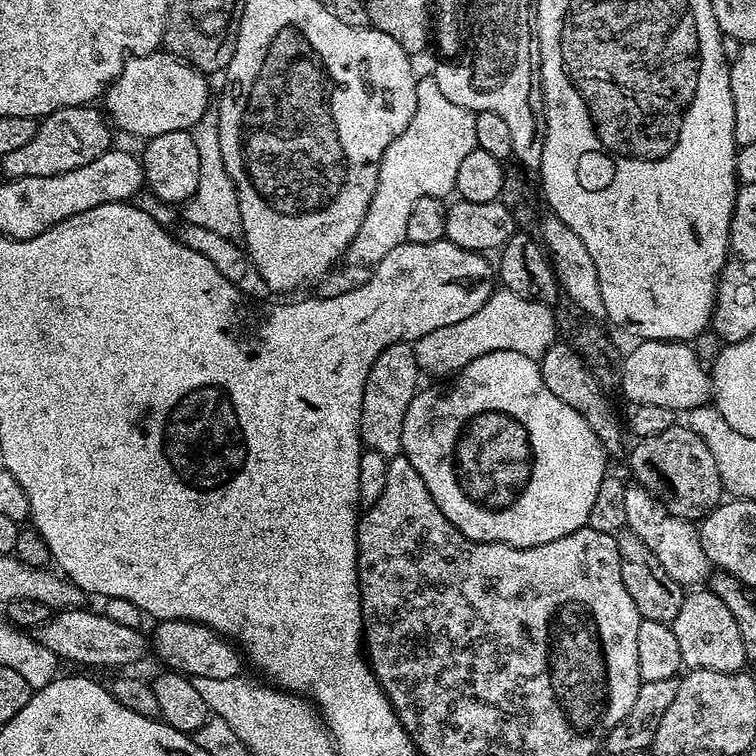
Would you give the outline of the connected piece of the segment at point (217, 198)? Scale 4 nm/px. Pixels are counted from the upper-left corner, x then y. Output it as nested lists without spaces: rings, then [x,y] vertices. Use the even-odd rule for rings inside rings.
[[[205,112],[200,121],[191,129],[194,146],[198,146],[198,186],[192,199],[182,208],[185,221],[203,229],[212,230],[215,234],[236,238],[241,235],[240,211],[238,210],[238,194],[234,190],[234,182],[230,174],[226,174],[226,166],[222,162],[222,146],[218,142],[218,118],[216,112]]]

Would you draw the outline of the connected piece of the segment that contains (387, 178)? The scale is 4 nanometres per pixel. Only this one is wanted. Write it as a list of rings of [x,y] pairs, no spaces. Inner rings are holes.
[[[421,75],[416,82],[416,93],[418,102],[414,106],[414,118],[410,118],[410,126],[406,126],[406,130],[402,130],[402,134],[394,138],[394,142],[390,142],[390,146],[380,160],[372,201],[362,218],[362,226],[358,226],[346,253],[346,260],[349,264],[375,266],[378,262],[382,262],[382,258],[386,258],[386,254],[390,254],[390,250],[394,250],[394,246],[405,243],[406,222],[414,202],[418,202],[418,198],[423,196],[448,198],[449,195],[451,197],[456,187],[458,166],[462,166],[466,154],[470,154],[477,148],[474,138],[473,113],[462,106],[454,106],[454,102],[446,98],[446,94],[438,90],[435,75]]]

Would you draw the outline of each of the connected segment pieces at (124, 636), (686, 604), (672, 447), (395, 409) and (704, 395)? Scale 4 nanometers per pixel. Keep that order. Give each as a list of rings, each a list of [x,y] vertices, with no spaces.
[[[87,607],[65,608],[56,610],[35,629],[36,641],[46,650],[53,652],[61,661],[69,660],[72,664],[85,664],[88,668],[114,668],[120,670],[124,664],[138,660],[146,655],[150,648],[150,640],[136,628],[115,620],[112,616],[103,616],[100,612],[88,612]]]
[[[710,590],[689,591],[682,602],[682,610],[678,610],[678,618],[674,618],[671,625],[674,638],[678,638],[678,647],[682,650],[685,669],[738,672],[745,667],[744,643],[742,634],[738,634],[738,622],[734,622],[734,614],[726,610],[722,598]]]
[[[676,422],[670,430],[662,430],[662,434],[641,436],[635,443],[632,453],[628,456],[628,464],[632,467],[631,479],[652,493],[669,514],[683,520],[699,522],[721,503],[724,484],[718,474],[718,462],[714,462],[714,454],[710,454],[710,446],[706,446],[706,442],[702,442],[702,438],[694,434],[694,430],[690,430],[683,423]]]
[[[408,342],[392,344],[370,366],[366,386],[362,394],[362,418],[360,419],[360,438],[363,447],[389,458],[402,452],[402,418],[415,398],[422,371],[416,364],[413,345]]]
[[[641,340],[635,346],[637,348],[625,360],[623,357],[622,384],[628,388],[640,388],[639,403],[653,404],[673,410],[679,410],[679,408],[691,410],[700,407],[701,404],[709,403],[708,376],[704,373],[704,368],[700,365],[700,360],[696,357],[691,343],[678,340]]]

